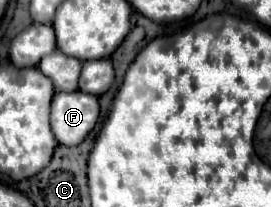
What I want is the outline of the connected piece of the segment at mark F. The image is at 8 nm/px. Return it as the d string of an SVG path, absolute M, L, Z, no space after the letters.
M81 90L57 92L51 104L51 128L59 144L79 146L95 128L99 118L99 100Z

